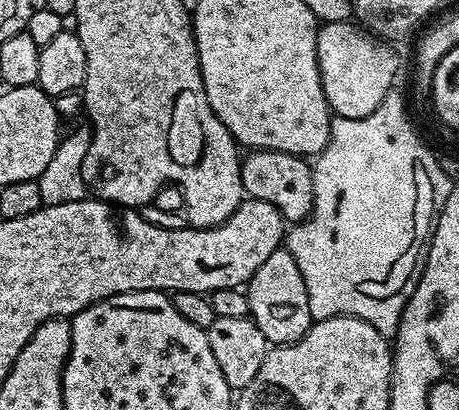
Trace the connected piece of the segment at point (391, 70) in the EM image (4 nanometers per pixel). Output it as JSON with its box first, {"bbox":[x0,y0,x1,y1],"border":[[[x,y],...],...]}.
{"bbox":[316,22,398,119],"border":[[[327,22],[316,35],[316,59],[329,109],[337,116],[360,119],[369,115],[393,87],[398,58],[391,45],[362,31],[355,23]]]}

